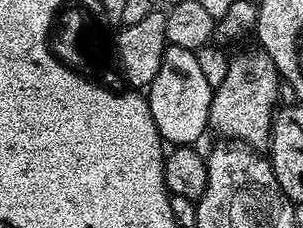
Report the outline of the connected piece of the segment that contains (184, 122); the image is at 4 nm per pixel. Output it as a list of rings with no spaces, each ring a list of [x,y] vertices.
[[[168,45],[161,57],[161,69],[157,69],[157,77],[153,77],[145,91],[149,113],[153,113],[164,144],[195,145],[203,134],[208,134],[212,92],[209,81],[205,81],[197,65],[195,52]]]

